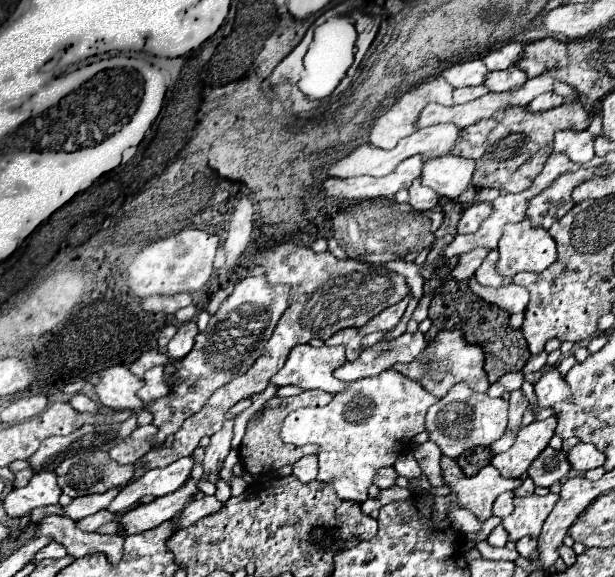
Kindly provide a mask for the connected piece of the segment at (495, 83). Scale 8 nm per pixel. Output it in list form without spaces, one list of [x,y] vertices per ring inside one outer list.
[[[510,65],[508,69],[504,71],[492,71],[486,75],[484,79],[484,85],[488,87],[488,91],[492,93],[502,93],[502,91],[512,91],[512,89],[518,89],[520,85],[524,85],[528,81],[526,73],[516,67],[516,65]]]

